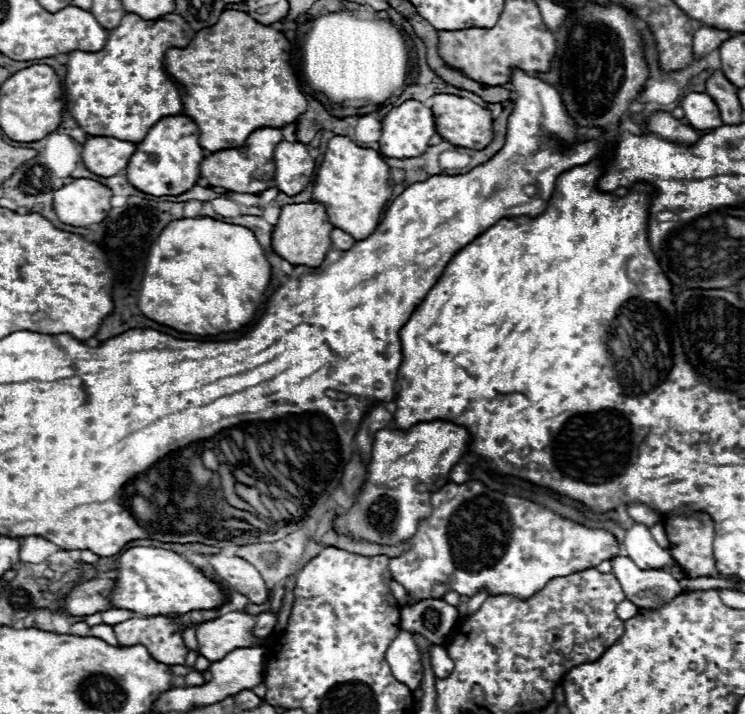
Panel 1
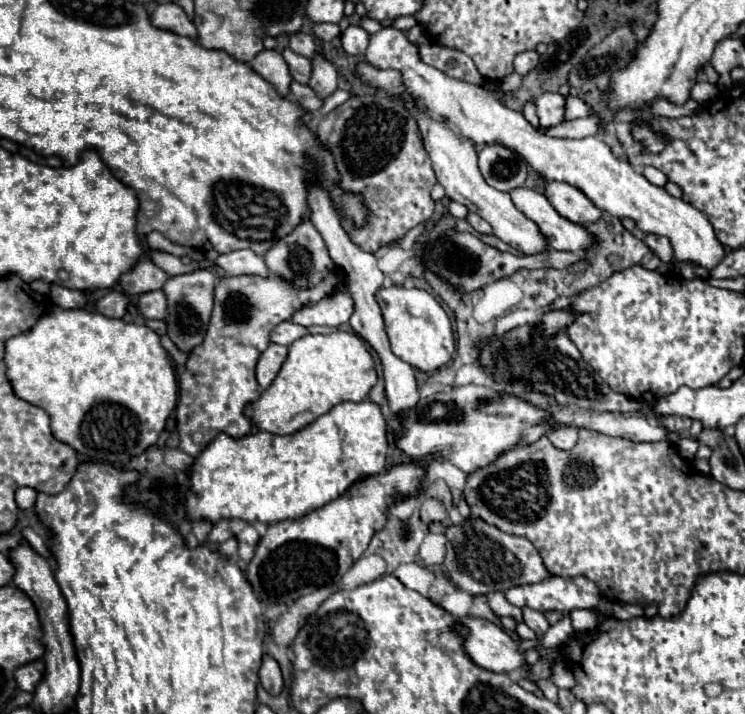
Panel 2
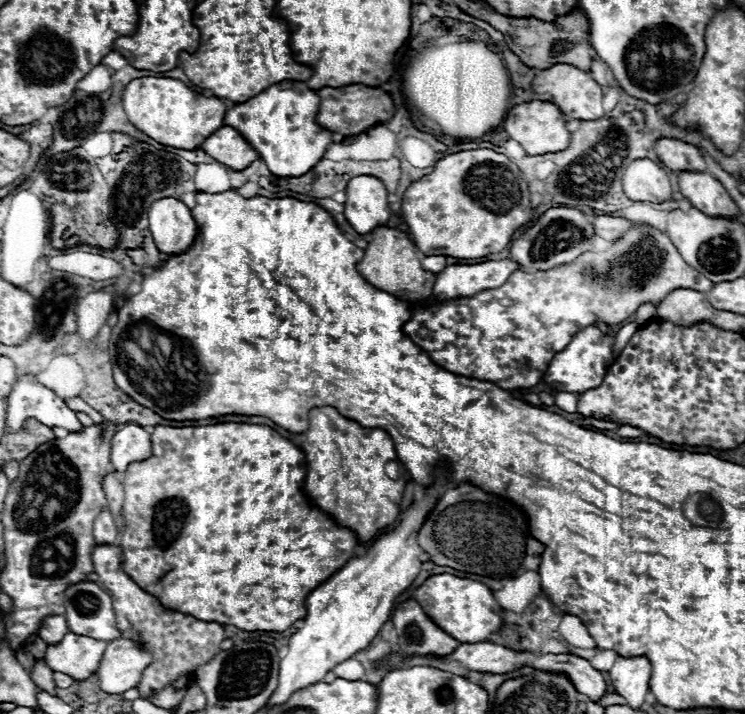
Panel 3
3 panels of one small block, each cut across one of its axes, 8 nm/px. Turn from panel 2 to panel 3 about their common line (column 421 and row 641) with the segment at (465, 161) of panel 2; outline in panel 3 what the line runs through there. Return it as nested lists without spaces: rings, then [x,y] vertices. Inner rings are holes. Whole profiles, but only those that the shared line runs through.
[[[110,640],[96,670],[100,688],[110,694],[122,694],[128,688],[134,688],[142,678],[142,670],[150,662],[152,656],[138,650],[132,640]]]

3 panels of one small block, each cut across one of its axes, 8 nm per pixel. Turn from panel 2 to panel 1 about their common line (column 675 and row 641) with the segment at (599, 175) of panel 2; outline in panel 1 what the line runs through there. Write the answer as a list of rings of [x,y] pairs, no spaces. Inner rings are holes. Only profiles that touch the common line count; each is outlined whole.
[[[228,612],[216,620],[206,620],[196,626],[196,640],[200,656],[210,662],[222,660],[234,648],[256,646],[258,640],[252,636],[254,616],[244,612]]]

